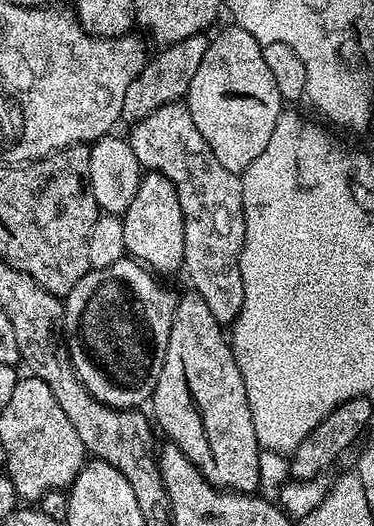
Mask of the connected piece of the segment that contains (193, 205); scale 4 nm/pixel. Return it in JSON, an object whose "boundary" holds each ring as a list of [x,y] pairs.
{"boundary":[[[177,102],[163,104],[158,110],[146,114],[146,118],[135,121],[131,125],[132,133],[126,139],[134,150],[134,158],[138,158],[141,169],[161,172],[174,186],[178,194],[178,206],[182,206],[184,215],[184,267],[188,272],[191,291],[197,292],[210,306],[210,314],[221,326],[231,325],[240,312],[244,287],[240,273],[240,251],[244,245],[244,211],[242,210],[242,186],[237,173],[226,170],[218,158],[206,146],[206,138],[198,134],[198,126],[194,126],[194,118],[190,118],[187,103]]]}

